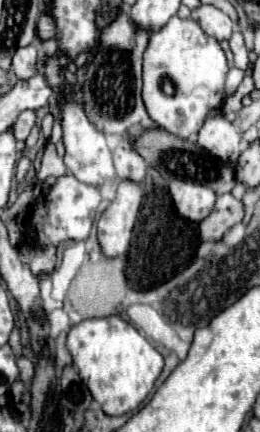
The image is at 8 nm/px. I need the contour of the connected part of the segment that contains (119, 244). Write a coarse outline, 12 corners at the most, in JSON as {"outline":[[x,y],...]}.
{"outline":[[121,181],[97,223],[105,257],[121,257],[141,209],[141,185]]}

